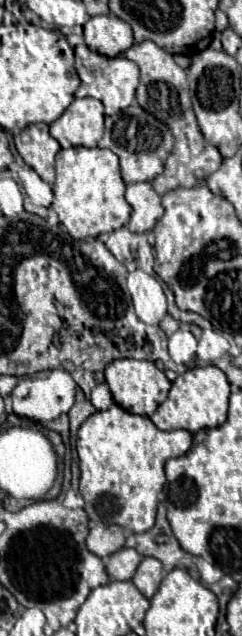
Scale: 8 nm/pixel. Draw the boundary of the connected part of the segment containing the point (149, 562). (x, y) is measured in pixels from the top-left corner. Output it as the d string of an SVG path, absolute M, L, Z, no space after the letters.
M144 556L140 566L136 568L132 582L146 598L152 598L162 582L162 578L164 578L164 570L162 570L160 560L156 560L152 556Z

